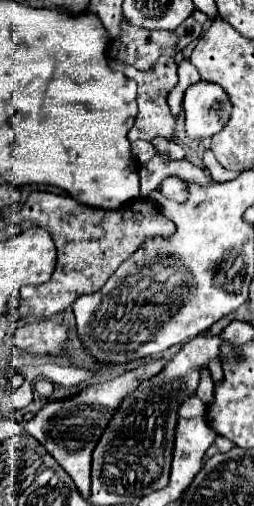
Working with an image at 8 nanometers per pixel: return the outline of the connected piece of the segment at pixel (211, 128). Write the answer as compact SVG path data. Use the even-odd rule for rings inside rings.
M198 81L186 89L184 95L186 135L190 139L206 139L216 135L226 125L232 105L220 85Z

